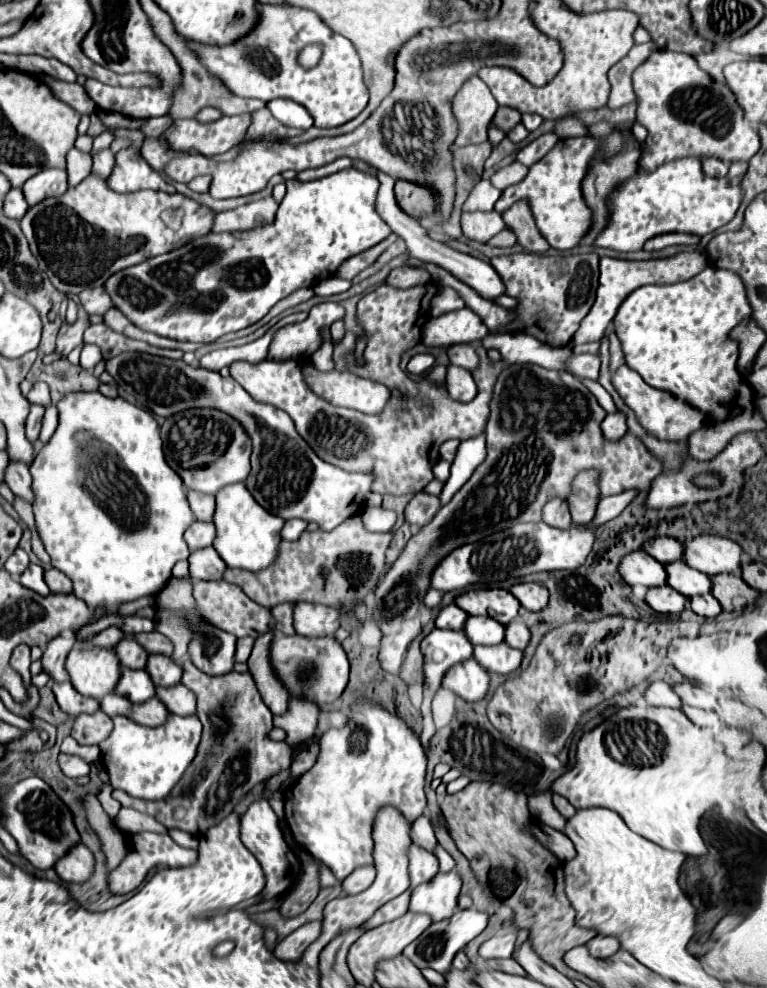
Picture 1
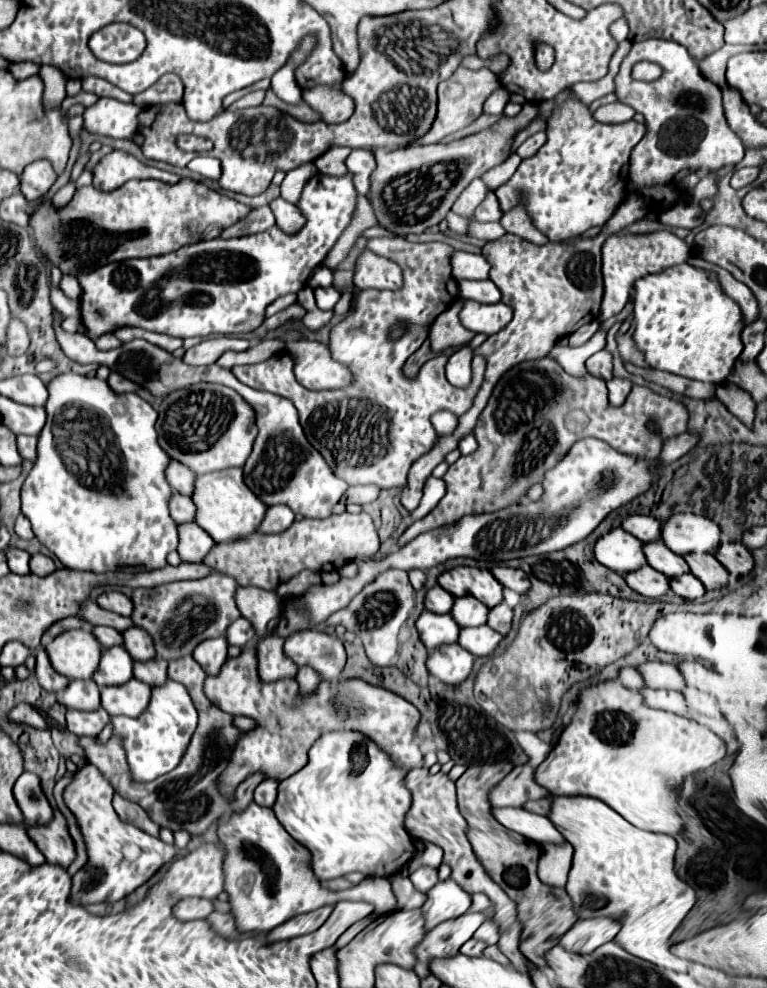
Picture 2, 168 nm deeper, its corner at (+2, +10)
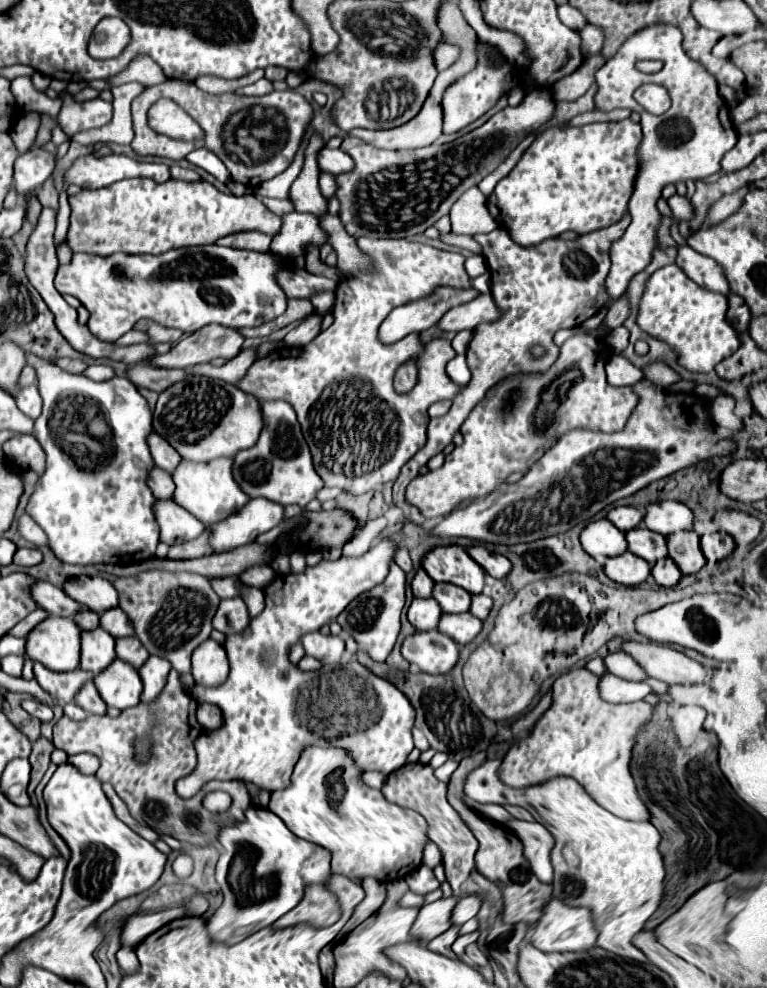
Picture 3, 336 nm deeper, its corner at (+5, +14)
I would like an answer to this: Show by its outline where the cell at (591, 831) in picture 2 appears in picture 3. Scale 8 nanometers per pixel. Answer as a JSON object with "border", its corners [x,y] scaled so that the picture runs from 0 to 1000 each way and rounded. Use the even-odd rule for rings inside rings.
{"border":[[[724,786],[682,799],[656,797],[656,807],[651,805],[651,811],[687,819],[695,829],[721,845],[721,908],[744,918],[765,918],[771,922],[773,936],[781,944],[778,959],[812,971],[844,973],[841,967],[823,956],[825,946],[836,942],[844,930],[836,930],[833,924],[833,930],[815,930],[810,936],[810,926],[836,920],[838,914],[864,906],[867,878],[857,859],[862,849],[859,841],[846,831],[817,831],[802,827],[771,811],[763,799],[742,786]],[[815,936],[825,936],[825,940],[815,940]]]}

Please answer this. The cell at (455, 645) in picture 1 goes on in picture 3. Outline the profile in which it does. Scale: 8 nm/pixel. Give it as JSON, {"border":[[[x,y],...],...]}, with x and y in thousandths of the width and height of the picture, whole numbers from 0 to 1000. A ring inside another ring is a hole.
{"border":[[[541,604],[531,622],[533,622],[533,631],[544,639],[559,639],[559,637],[570,637],[575,616],[567,606],[544,606]]]}

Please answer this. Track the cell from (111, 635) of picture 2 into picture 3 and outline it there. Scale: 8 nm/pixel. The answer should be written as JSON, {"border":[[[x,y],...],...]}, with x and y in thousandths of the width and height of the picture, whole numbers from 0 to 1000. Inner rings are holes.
{"border":[[[106,616],[100,622],[98,622],[98,631],[103,633],[103,637],[111,637],[111,639],[119,639],[124,635],[129,635],[129,622],[124,618],[116,618],[116,616]]]}

